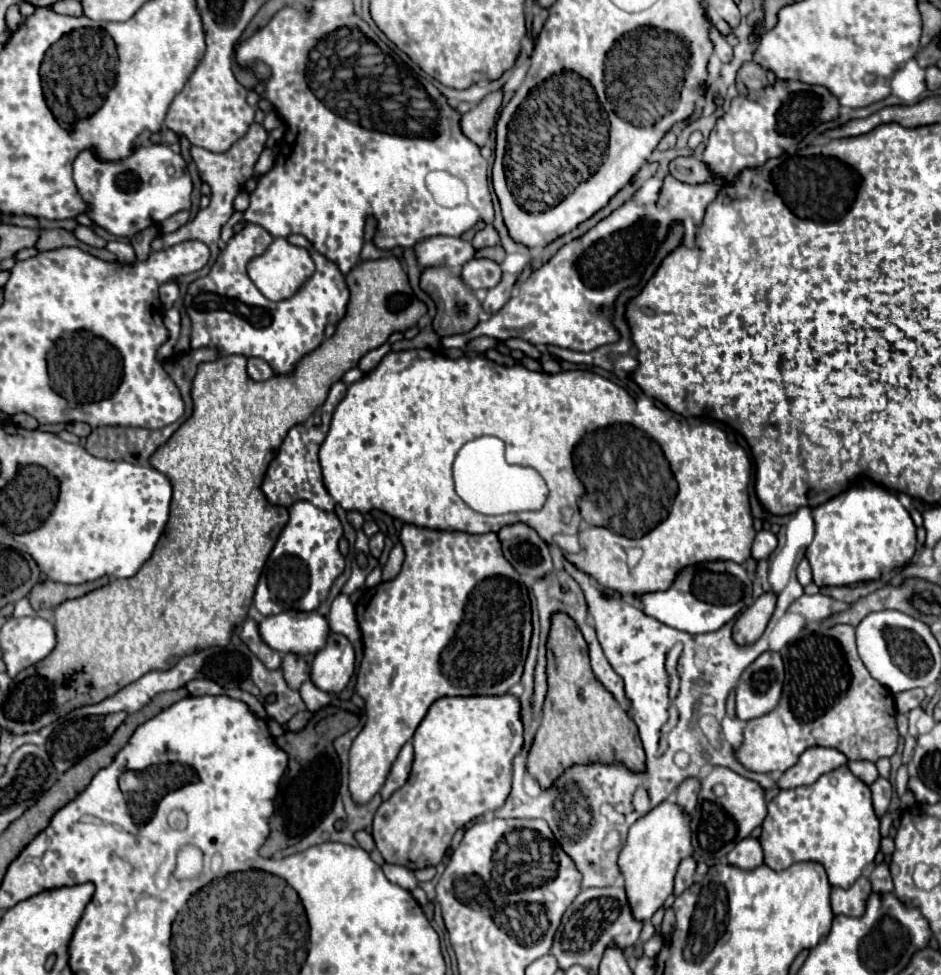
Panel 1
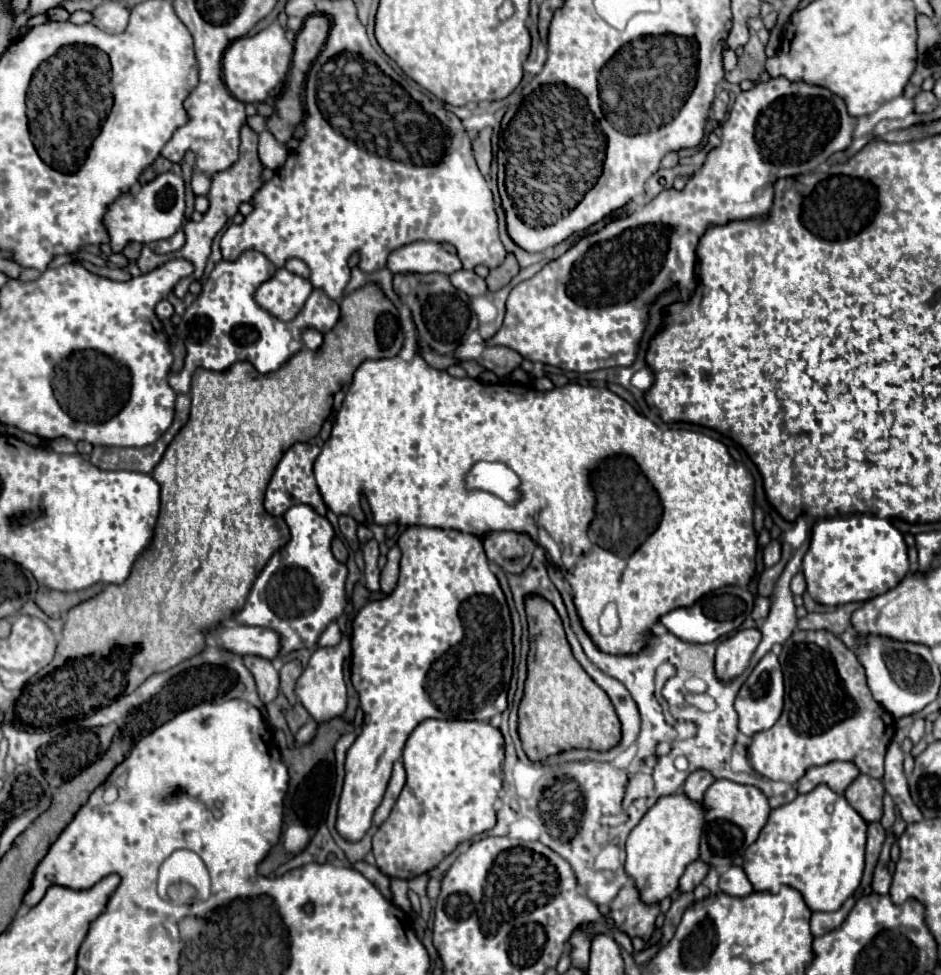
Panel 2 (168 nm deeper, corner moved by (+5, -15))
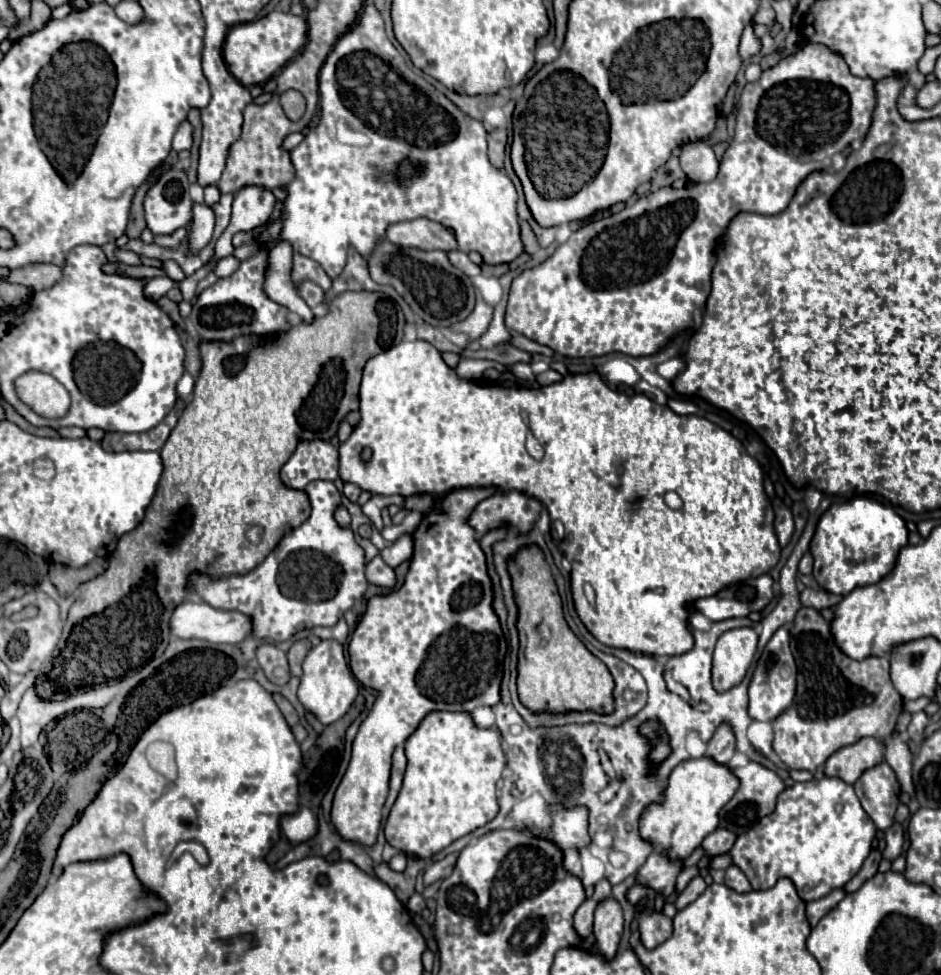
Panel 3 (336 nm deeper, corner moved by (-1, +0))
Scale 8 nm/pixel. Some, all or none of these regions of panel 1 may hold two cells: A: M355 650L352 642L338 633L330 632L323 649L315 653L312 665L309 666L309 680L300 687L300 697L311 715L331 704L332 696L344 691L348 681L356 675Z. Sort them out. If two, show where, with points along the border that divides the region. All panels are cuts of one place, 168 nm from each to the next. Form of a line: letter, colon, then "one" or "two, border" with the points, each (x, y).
A: two, border (309, 680), (321, 690), (333, 695)

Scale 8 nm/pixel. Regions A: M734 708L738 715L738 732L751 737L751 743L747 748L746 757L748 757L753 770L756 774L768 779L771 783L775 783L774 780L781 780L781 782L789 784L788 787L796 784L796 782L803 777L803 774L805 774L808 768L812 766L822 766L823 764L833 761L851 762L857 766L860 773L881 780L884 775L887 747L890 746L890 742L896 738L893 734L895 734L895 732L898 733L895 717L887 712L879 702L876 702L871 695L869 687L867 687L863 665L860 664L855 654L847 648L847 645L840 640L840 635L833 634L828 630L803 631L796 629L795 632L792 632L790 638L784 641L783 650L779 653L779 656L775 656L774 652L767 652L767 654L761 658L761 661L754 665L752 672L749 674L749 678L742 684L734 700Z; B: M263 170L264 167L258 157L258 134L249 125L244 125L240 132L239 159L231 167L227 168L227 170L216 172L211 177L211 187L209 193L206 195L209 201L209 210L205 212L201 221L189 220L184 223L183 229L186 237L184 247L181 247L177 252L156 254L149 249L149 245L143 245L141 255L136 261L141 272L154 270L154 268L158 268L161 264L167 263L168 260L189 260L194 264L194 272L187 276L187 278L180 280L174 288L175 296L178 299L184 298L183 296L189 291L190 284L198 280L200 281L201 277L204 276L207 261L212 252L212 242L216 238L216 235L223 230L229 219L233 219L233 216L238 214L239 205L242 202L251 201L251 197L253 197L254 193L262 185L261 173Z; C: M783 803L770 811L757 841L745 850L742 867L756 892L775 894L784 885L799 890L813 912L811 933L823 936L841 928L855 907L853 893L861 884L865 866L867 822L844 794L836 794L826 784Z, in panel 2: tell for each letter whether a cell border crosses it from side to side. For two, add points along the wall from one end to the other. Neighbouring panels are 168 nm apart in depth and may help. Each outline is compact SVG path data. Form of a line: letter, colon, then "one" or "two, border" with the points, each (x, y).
A: two, border (778, 656), (785, 689), (782, 710), (766, 730), (757, 731), (750, 736)
B: one
C: two, border (852, 896), (838, 908), (831, 911), (818, 910), (813, 912)

